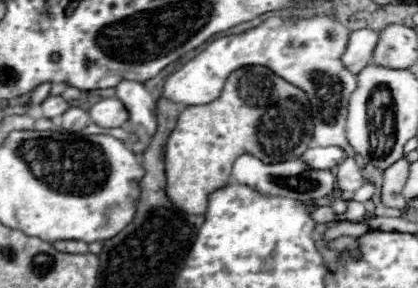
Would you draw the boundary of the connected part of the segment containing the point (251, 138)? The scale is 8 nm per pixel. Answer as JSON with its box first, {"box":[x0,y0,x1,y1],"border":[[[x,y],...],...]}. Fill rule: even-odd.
{"box":[166,66,312,216],"border":[[[264,66],[240,68],[228,76],[222,94],[214,102],[202,106],[186,106],[178,116],[178,124],[166,144],[166,194],[182,212],[196,216],[204,214],[208,194],[230,182],[232,164],[238,156],[252,154],[266,164],[300,158],[312,140],[312,128],[312,110],[306,94],[300,88],[278,78]]]}

